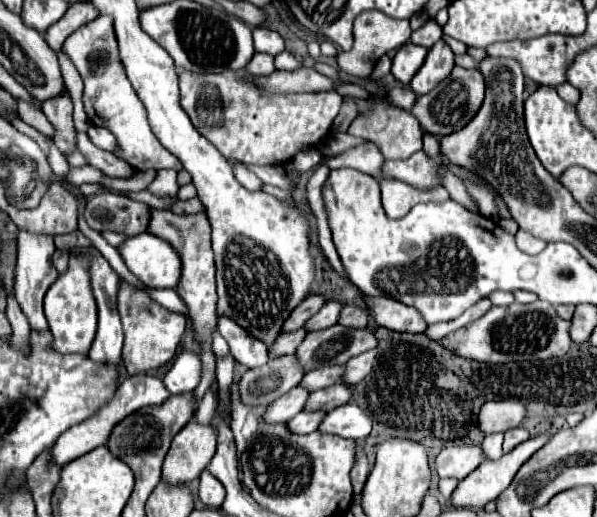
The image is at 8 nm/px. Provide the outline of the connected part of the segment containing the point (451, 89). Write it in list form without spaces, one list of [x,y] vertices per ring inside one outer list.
[[[454,66],[452,74],[444,82],[440,82],[428,94],[416,98],[416,104],[412,108],[412,116],[418,118],[422,130],[426,130],[428,134],[446,136],[450,132],[464,128],[476,116],[482,100],[484,100],[484,76],[482,76],[482,72],[478,68],[466,70],[466,68]]]

